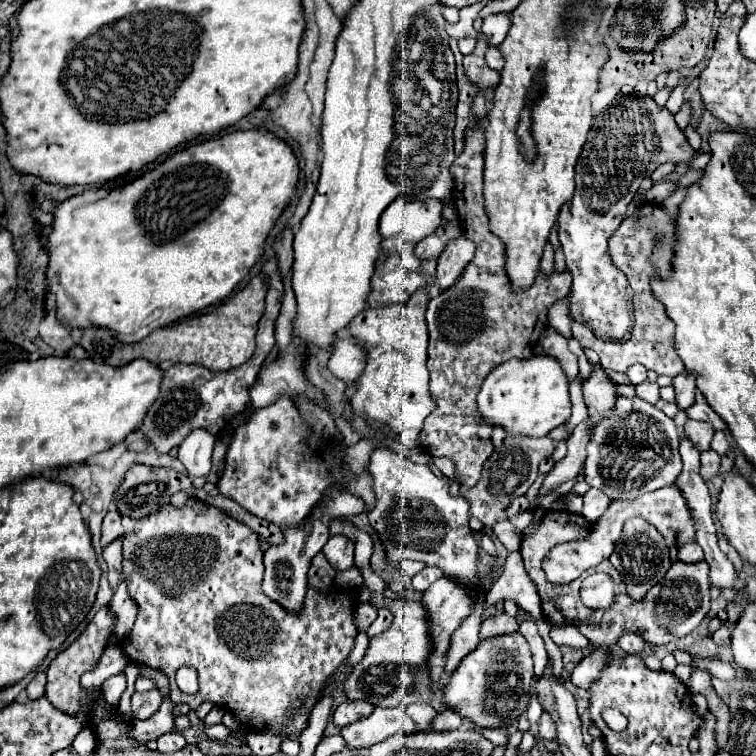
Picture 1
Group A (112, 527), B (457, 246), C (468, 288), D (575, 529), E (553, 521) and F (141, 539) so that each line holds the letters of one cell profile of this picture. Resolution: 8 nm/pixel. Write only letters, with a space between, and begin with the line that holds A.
A
B
C
D E
F

